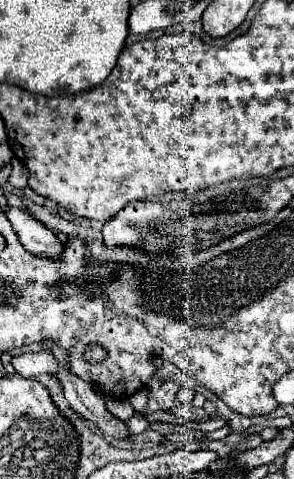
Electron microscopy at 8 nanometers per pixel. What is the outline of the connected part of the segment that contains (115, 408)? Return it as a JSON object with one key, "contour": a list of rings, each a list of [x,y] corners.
{"contour":[[[105,398],[105,404],[107,404],[107,410],[109,410],[113,416],[121,418],[121,420],[127,420],[127,418],[131,418],[131,416],[135,414],[135,410],[131,408],[129,402],[119,402],[119,400],[115,400],[115,398]]]}

